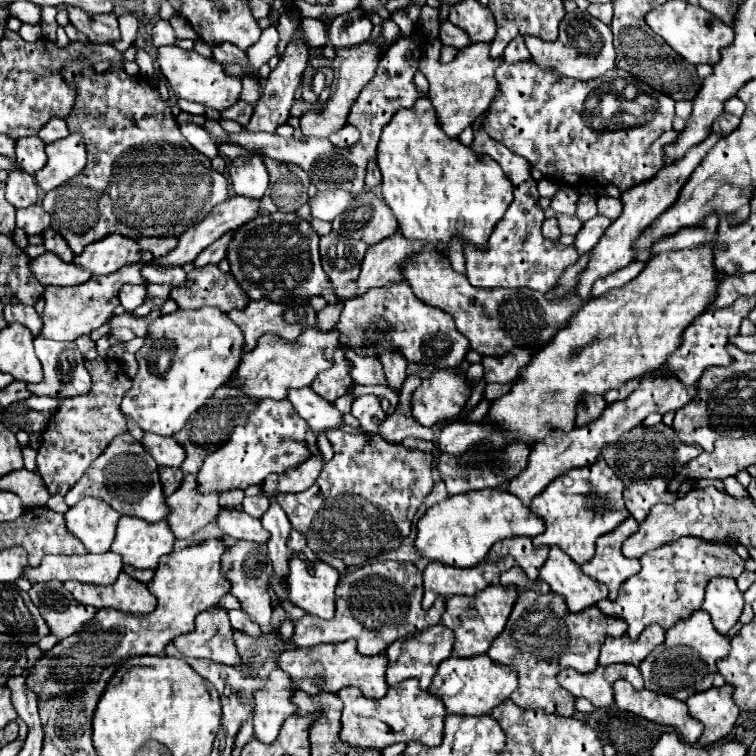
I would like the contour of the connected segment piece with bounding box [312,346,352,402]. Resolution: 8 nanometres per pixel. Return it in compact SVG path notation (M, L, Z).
M342 346L334 352L332 360L334 360L332 368L320 372L316 376L316 380L312 382L312 390L316 394L320 394L328 402L334 402L342 394L346 394L346 390L352 386L352 376L350 376L352 364L344 356L344 348Z

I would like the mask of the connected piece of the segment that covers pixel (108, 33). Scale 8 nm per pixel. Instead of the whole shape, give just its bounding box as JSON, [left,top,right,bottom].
[64,4,120,44]

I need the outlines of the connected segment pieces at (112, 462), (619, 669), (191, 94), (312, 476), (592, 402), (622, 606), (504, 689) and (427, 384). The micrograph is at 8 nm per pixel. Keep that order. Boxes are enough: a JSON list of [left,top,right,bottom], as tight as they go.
[[64,432,170,522],[616,666,644,690],[158,46,242,112],[262,430,322,498],[576,396,606,426],[596,538,744,640],[428,654,518,716],[412,370,472,428]]

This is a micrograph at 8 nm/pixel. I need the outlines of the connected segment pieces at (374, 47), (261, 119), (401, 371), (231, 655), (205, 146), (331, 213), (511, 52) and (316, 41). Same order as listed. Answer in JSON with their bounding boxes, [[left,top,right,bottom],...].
[[300,44,382,138],[244,26,310,134],[380,354,408,392],[174,608,240,666],[180,122,218,158],[308,190,352,220],[504,38,530,62],[304,18,328,46]]

